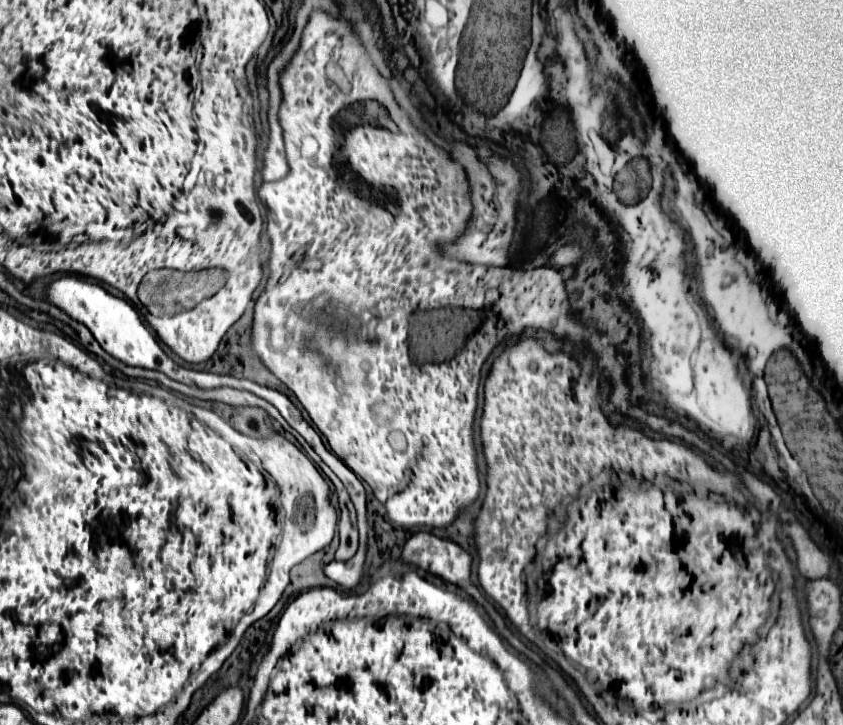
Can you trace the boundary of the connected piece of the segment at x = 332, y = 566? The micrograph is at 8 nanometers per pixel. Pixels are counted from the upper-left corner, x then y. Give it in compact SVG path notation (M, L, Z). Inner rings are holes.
M363 537L363 545L359 547L359 551L355 553L353 559L349 559L349 561L331 561L329 565L325 565L325 575L329 579L333 579L337 585L353 589L361 579L363 561L365 561L365 537Z

